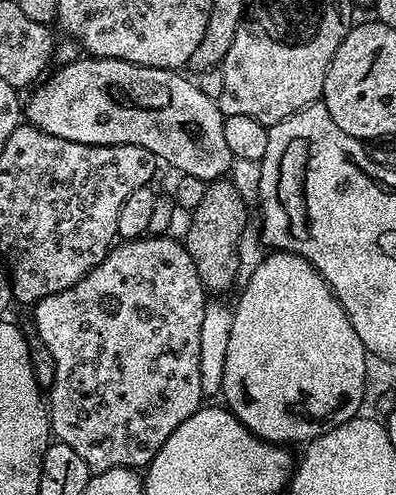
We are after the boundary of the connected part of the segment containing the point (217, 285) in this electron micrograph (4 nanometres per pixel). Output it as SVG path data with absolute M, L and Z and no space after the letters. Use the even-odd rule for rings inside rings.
M230 179L210 182L205 199L190 210L191 226L187 229L185 244L189 255L195 260L197 275L208 294L223 293L238 278L238 240L244 226L249 223L248 204L237 191Z

